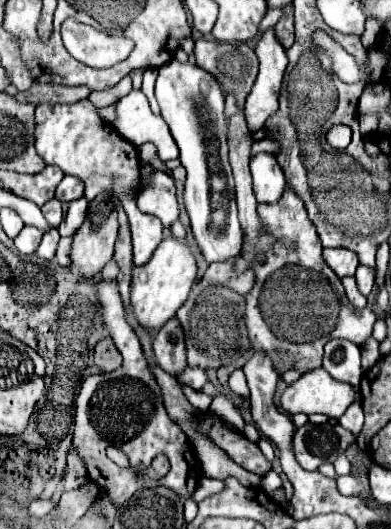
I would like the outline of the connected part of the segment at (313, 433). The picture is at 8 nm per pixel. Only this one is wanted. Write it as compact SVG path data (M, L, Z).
M308 422L302 428L298 428L294 434L294 454L296 454L296 460L300 462L300 466L304 470L318 470L320 464L332 462L332 456L338 456L338 450L340 450L340 440L338 440L332 424L316 426L316 424Z

